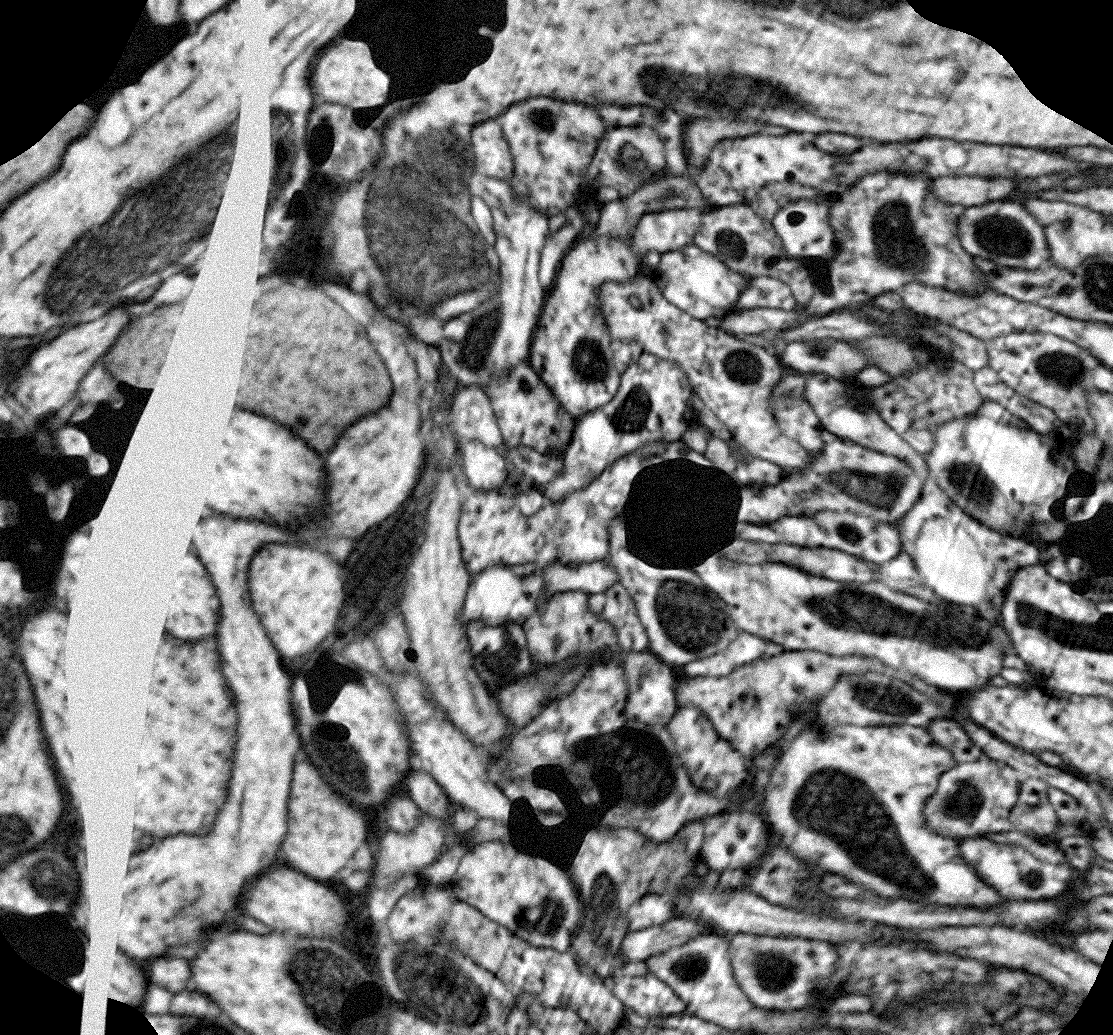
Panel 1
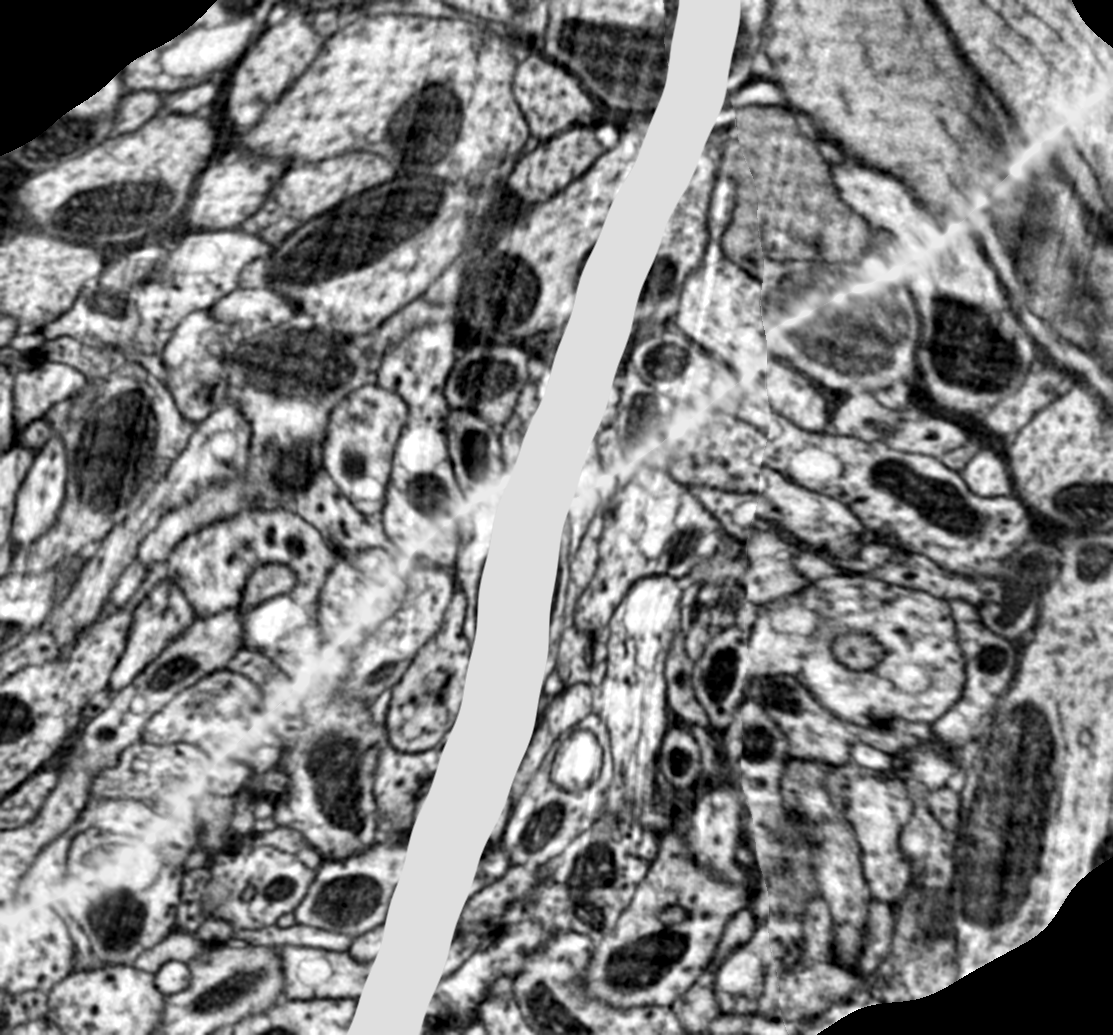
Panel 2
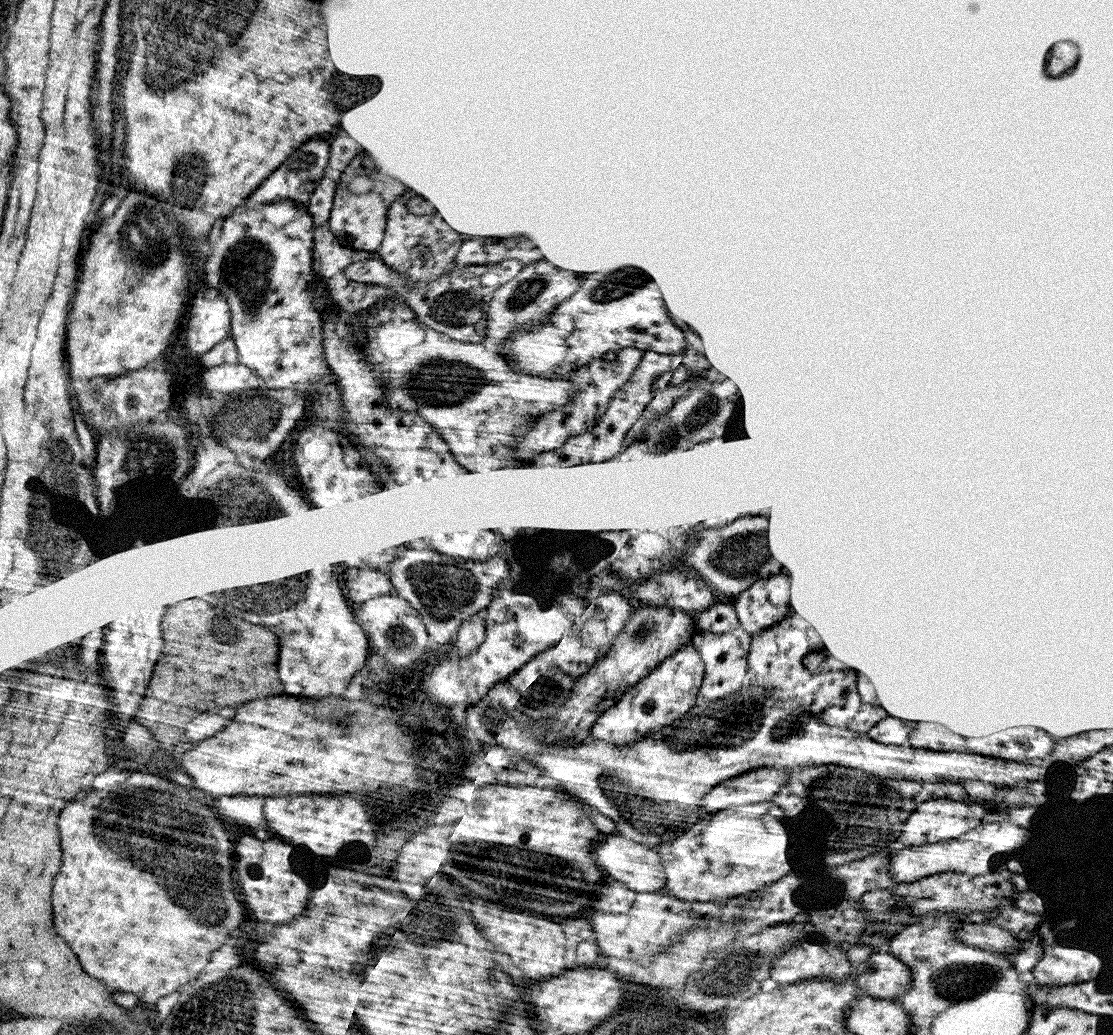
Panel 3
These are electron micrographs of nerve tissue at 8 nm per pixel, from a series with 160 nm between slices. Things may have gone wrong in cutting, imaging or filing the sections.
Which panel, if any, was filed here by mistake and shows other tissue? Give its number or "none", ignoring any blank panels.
none

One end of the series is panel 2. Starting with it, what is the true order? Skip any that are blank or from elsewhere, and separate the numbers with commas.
2, 3, 1

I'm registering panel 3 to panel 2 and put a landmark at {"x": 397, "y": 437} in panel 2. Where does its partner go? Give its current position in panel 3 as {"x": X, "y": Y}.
{"x": 616, "y": 697}

